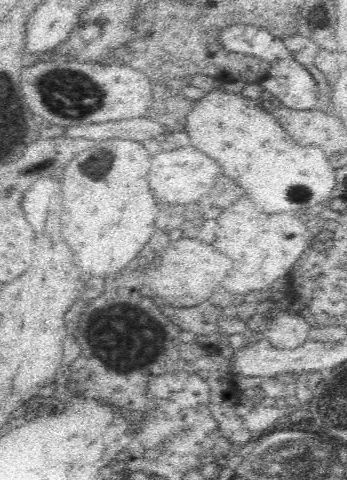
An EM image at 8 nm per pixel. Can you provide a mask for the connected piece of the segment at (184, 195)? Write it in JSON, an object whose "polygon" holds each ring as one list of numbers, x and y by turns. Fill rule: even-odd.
{"polygon":[[184,146,178,150,166,150,160,152,158,156,152,156,150,188,152,194,156,194,156,200,170,202,170,204,190,204,200,200,204,194,208,194,218,174,222,174,222,170,212,158,208,158,194,146]]}

